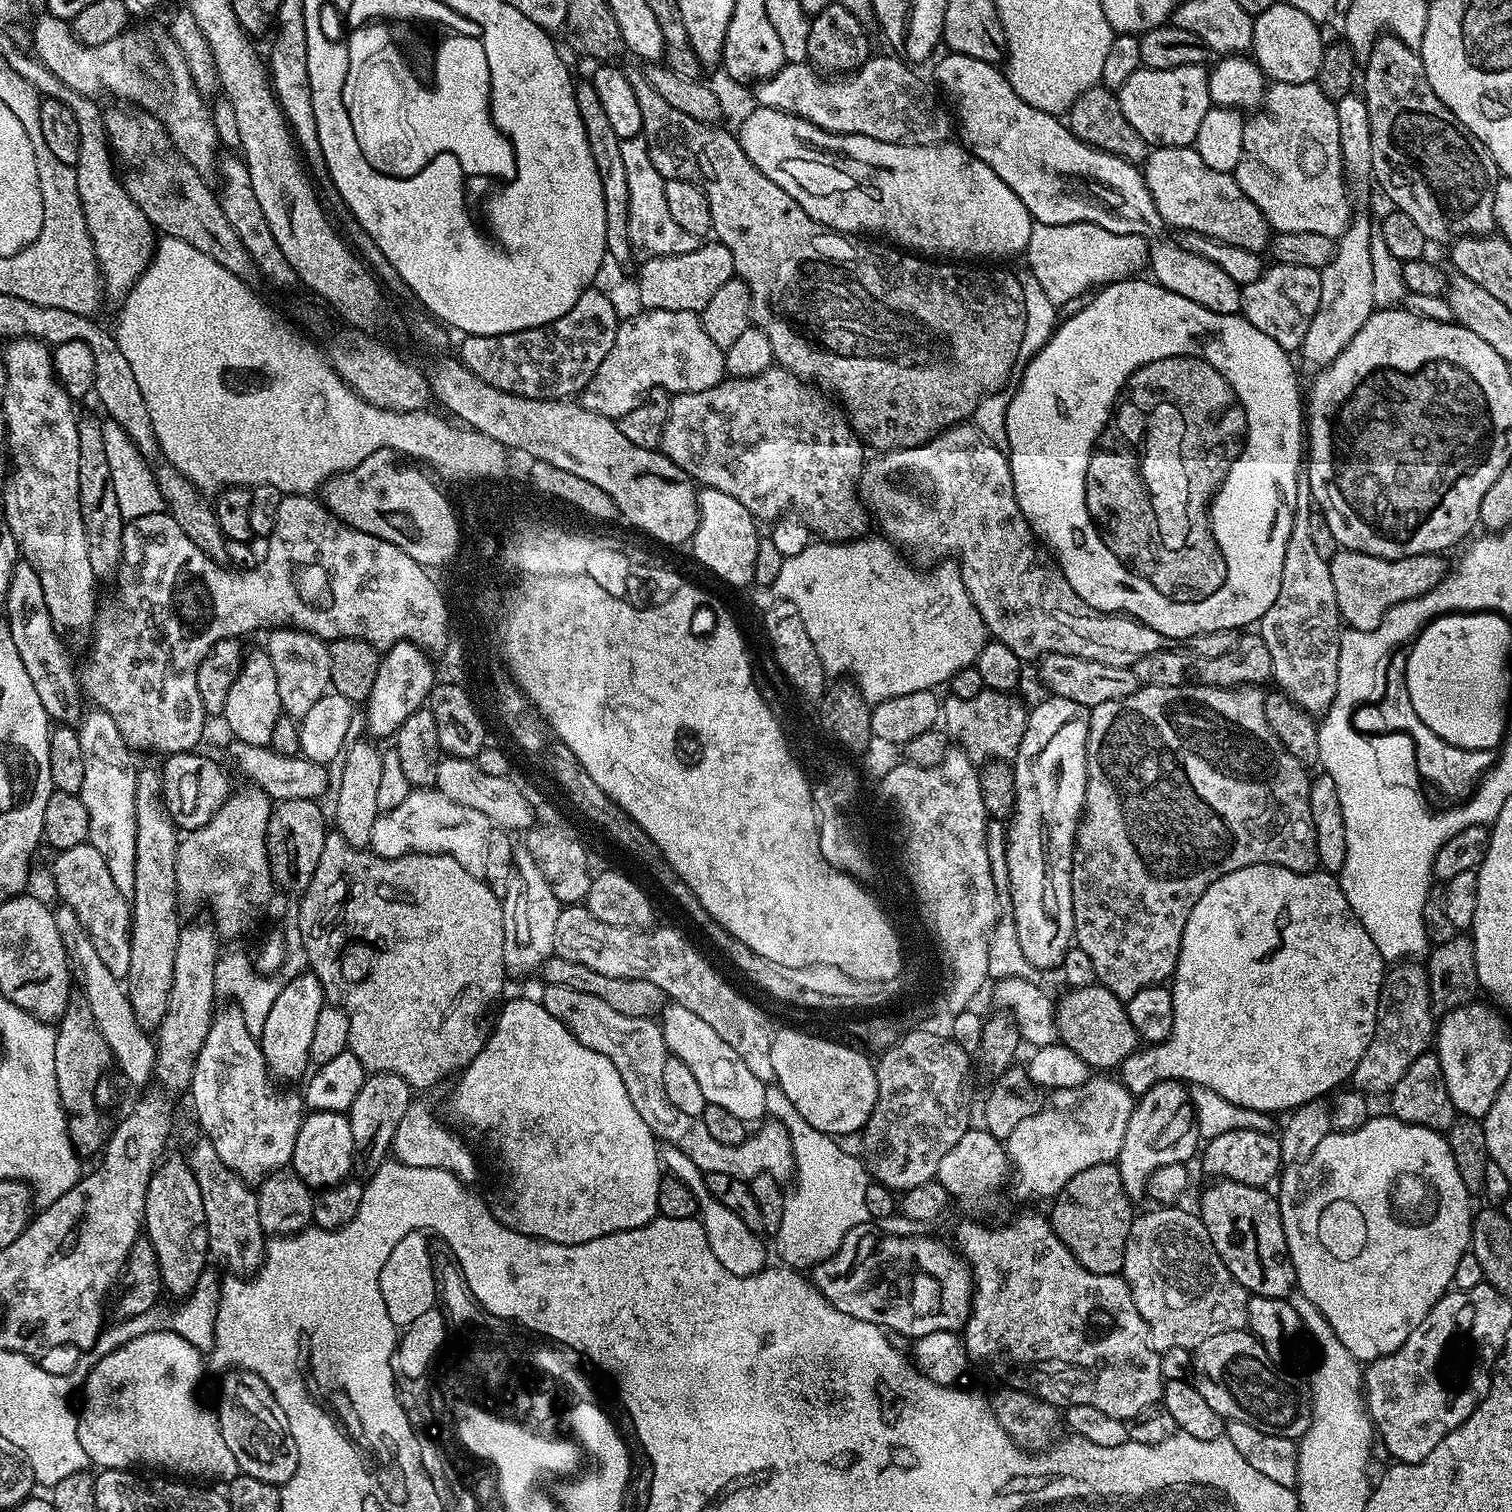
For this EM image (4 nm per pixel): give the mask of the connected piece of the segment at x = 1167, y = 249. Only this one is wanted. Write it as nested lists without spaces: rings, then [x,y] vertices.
[[[1153,239],[1148,250],[1147,267],[1152,268],[1151,279],[1160,287],[1170,290],[1174,294],[1182,294],[1182,298],[1190,298],[1190,302],[1198,302],[1198,306],[1202,306],[1206,310],[1214,310],[1218,314],[1230,314],[1231,316],[1235,316],[1241,311],[1241,285],[1236,284],[1234,278],[1230,278],[1230,274],[1226,274],[1226,270],[1222,270],[1222,266],[1194,254],[1189,248],[1185,248],[1183,243],[1176,241],[1175,244],[1172,240],[1155,241]]]

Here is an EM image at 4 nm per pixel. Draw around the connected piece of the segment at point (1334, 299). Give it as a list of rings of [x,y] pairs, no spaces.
[[[1360,214],[1353,215],[1348,228],[1336,240],[1336,253],[1326,267],[1319,269],[1322,282],[1322,298],[1318,302],[1318,310],[1314,314],[1314,322],[1310,322],[1310,330],[1306,330],[1306,338],[1300,344],[1298,356],[1311,370],[1326,368],[1346,350],[1350,338],[1362,330],[1362,326],[1370,319],[1374,309],[1374,266],[1370,263],[1370,242],[1374,235],[1374,224]]]

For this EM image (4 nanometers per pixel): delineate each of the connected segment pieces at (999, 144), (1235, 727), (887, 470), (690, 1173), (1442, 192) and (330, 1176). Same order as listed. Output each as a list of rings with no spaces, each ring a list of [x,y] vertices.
[[[948,52],[938,60],[935,61],[936,80],[941,90],[952,99],[950,108],[955,123],[960,123],[959,139],[963,147],[986,162],[986,166],[990,166],[990,170],[994,170],[994,174],[998,174],[998,178],[1002,178],[1002,182],[1022,198],[1022,206],[1026,206],[1035,223],[1097,224],[1102,226],[1102,230],[1110,230],[1114,234],[1134,234],[1145,238],[1166,232],[1162,214],[1158,214],[1158,206],[1154,206],[1143,171],[1137,165],[1101,148],[1092,148],[1079,140],[1059,115],[1022,102],[1022,98],[1014,94],[1014,86],[1010,86],[1007,75],[997,65],[957,52]]]
[[[1177,682],[1174,686],[1145,684],[1137,692],[1130,694],[1126,698],[1114,698],[1114,702],[1102,702],[1097,708],[1091,709],[1088,717],[1086,798],[1084,799],[1084,810],[1076,829],[1076,849],[1072,855],[1074,944],[1075,947],[1086,950],[1086,954],[1090,957],[1090,962],[1094,966],[1094,974],[1098,983],[1125,1002],[1130,998],[1134,998],[1134,994],[1138,994],[1138,990],[1154,988],[1171,981],[1176,971],[1176,963],[1180,957],[1182,934],[1186,930],[1186,922],[1190,918],[1190,910],[1194,910],[1194,906],[1198,906],[1198,898],[1202,898],[1202,894],[1206,894],[1208,887],[1214,882],[1218,882],[1218,878],[1222,878],[1228,872],[1242,870],[1246,866],[1258,866],[1259,864],[1273,864],[1274,866],[1282,866],[1286,870],[1294,870],[1295,872],[1315,872],[1318,868],[1318,842],[1314,838],[1314,818],[1310,818],[1310,786],[1312,785],[1313,777],[1311,775],[1308,776],[1309,769],[1305,765],[1300,764],[1298,758],[1294,758],[1294,754],[1287,752],[1282,746],[1282,742],[1278,742],[1274,730],[1270,730],[1270,722],[1266,722],[1266,710],[1264,709],[1265,689],[1254,684],[1243,684],[1241,688],[1215,688],[1212,684],[1195,683],[1184,684],[1184,682]]]
[[[953,424],[925,444],[888,450],[877,456],[880,456],[877,460],[869,459],[865,463],[858,486],[875,523],[877,520],[885,532],[881,533],[901,549],[913,548],[920,560],[940,562],[945,558],[955,558],[960,566],[960,577],[972,596],[974,606],[982,614],[989,633],[1010,646],[1021,661],[1066,654],[1106,662],[1106,666],[1131,668],[1138,658],[1146,658],[1146,654],[1154,654],[1165,647],[1166,638],[1158,634],[1158,630],[1130,616],[1091,608],[1074,591],[1070,582],[1066,582],[1063,570],[1055,559],[1050,558],[1047,547],[1032,531],[1018,506],[1012,468],[1008,465],[1005,449],[987,440],[975,424]]]
[[[664,1144],[659,1149],[659,1153],[663,1171],[676,1180],[681,1180],[694,1194],[698,1219],[710,1242],[710,1250],[714,1250],[714,1258],[718,1262],[722,1262],[722,1266],[726,1266],[726,1270],[730,1270],[730,1274],[757,1276],[759,1272],[763,1272],[769,1260],[768,1252],[764,1249],[763,1242],[760,1241],[761,1233],[750,1230],[750,1226],[746,1226],[746,1222],[742,1218],[738,1218],[738,1214],[734,1214],[734,1210],[726,1210],[726,1206],[722,1206],[722,1202],[713,1198],[708,1189],[705,1173],[701,1172],[698,1166],[694,1166],[694,1162],[690,1162],[690,1158],[686,1158],[686,1154],[682,1154],[682,1150]]]
[[[1381,34],[1375,37],[1372,53],[1369,54],[1368,59],[1363,61],[1362,64],[1362,84],[1363,80],[1364,90],[1362,90],[1362,97],[1369,111],[1372,175],[1375,183],[1380,183],[1381,190],[1396,203],[1393,205],[1399,211],[1410,214],[1410,218],[1414,218],[1418,230],[1422,230],[1425,241],[1445,240],[1445,242],[1451,242],[1460,239],[1462,236],[1489,235],[1496,228],[1496,219],[1494,218],[1494,186],[1502,178],[1500,170],[1497,168],[1490,150],[1486,150],[1486,146],[1482,142],[1478,142],[1478,138],[1474,138],[1474,134],[1470,134],[1470,130],[1466,130],[1466,126],[1462,122],[1458,122],[1458,118],[1444,105],[1442,98],[1438,98],[1438,94],[1434,94],[1434,90],[1426,78],[1426,66],[1422,62],[1419,51],[1415,47],[1403,44],[1399,36]]]
[[[309,1111],[296,1135],[290,1168],[309,1189],[333,1188],[353,1175],[352,1159],[357,1156],[354,1134],[345,1113]]]

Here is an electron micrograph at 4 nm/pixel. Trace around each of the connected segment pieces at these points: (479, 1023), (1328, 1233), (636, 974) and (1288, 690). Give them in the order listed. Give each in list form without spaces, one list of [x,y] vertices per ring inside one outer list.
[[[332,830],[325,835],[324,845],[322,846],[322,856],[318,858],[318,870],[314,870],[314,878],[310,882],[310,886],[299,897],[300,909],[294,916],[294,922],[300,928],[302,934],[302,942],[304,943],[304,954],[306,964],[310,971],[316,975],[320,985],[326,989],[329,997],[336,996],[335,1003],[344,1009],[348,1015],[350,1022],[350,1034],[348,1035],[348,1051],[352,1052],[358,1058],[358,1062],[362,1062],[365,1073],[389,1072],[390,1074],[398,1074],[398,1078],[402,1078],[409,1084],[412,1089],[420,1090],[420,1088],[428,1088],[435,1080],[443,1078],[447,1072],[455,1073],[457,1070],[463,1070],[468,1067],[477,1054],[484,1049],[484,1043],[488,1041],[488,1033],[490,1031],[490,1016],[488,1020],[487,1012],[491,1010],[492,1003],[500,996],[500,991],[504,988],[504,976],[506,977],[506,969],[504,966],[504,905],[501,897],[495,896],[490,890],[490,886],[484,883],[483,879],[474,874],[467,872],[462,866],[458,866],[458,862],[454,862],[454,858],[443,856],[442,854],[434,854],[433,852],[407,852],[404,856],[398,858],[382,858],[371,850],[363,848],[355,848],[346,842],[346,838],[342,838],[339,832]]]
[[[1376,1114],[1369,1118],[1364,1125],[1359,1126],[1358,1130],[1350,1130],[1349,1132],[1333,1130],[1329,1132],[1326,1138],[1322,1138],[1322,1142],[1318,1142],[1318,1146],[1314,1150],[1314,1154],[1310,1154],[1310,1158],[1306,1158],[1301,1164],[1294,1164],[1283,1169],[1282,1175],[1278,1180],[1278,1185],[1279,1184],[1280,1192],[1278,1191],[1278,1199],[1280,1201],[1280,1213],[1282,1214],[1282,1226],[1284,1227],[1284,1233],[1286,1234],[1288,1253],[1290,1254],[1292,1265],[1296,1271],[1296,1283],[1299,1291],[1306,1298],[1310,1298],[1310,1302],[1314,1302],[1314,1306],[1318,1306],[1320,1313],[1328,1319],[1328,1324],[1334,1330],[1334,1334],[1338,1334],[1342,1346],[1346,1346],[1346,1350],[1350,1350],[1350,1354],[1356,1360],[1361,1362],[1371,1362],[1397,1352],[1406,1342],[1408,1335],[1420,1325],[1422,1318],[1426,1318],[1426,1314],[1430,1309],[1444,1297],[1445,1292],[1453,1287],[1453,1280],[1455,1278],[1455,1271],[1458,1270],[1459,1260],[1469,1251],[1472,1242],[1472,1217],[1474,1215],[1474,1207],[1472,1208],[1473,1201],[1470,1199],[1466,1186],[1462,1182],[1462,1174],[1458,1174],[1458,1166],[1454,1166],[1454,1154],[1450,1154],[1450,1146],[1448,1145],[1447,1139],[1445,1139],[1441,1133],[1430,1130],[1429,1128],[1423,1128],[1417,1124],[1403,1124],[1401,1120],[1396,1119],[1396,1117],[1391,1114],[1385,1114],[1385,1116],[1377,1116]]]
[[[564,906],[561,907],[558,914],[558,922],[554,922],[554,953],[555,955],[566,958],[570,962],[578,962],[581,966],[590,966],[590,970],[598,970],[598,974],[606,974],[610,978],[630,978],[631,980],[645,980],[646,982],[654,982],[654,986],[658,986],[658,990],[662,990],[665,997],[671,1003],[686,1006],[686,1010],[694,1010],[694,1014],[698,1014],[698,1018],[702,1018],[702,1022],[714,1026],[714,1031],[718,1034],[718,1038],[722,1038],[722,1042],[730,1042],[730,1046],[734,1046],[734,1054],[738,1054],[738,1058],[742,1058],[742,1062],[746,1062],[746,1067],[750,1069],[750,1074],[754,1074],[754,1078],[761,1080],[764,1085],[773,1083],[776,1076],[773,1067],[773,1059],[771,1057],[771,1042],[773,1038],[774,1028],[768,1025],[768,1020],[743,996],[740,992],[735,992],[718,973],[712,969],[712,964],[679,932],[676,928],[656,928],[651,930],[641,930],[639,928],[619,928],[618,926],[610,926],[606,922],[598,922],[598,918],[594,918],[594,914],[590,914],[587,907],[584,906]]]
[[[1306,474],[1298,478],[1296,491],[1296,517],[1290,530],[1290,538],[1286,542],[1286,558],[1282,562],[1282,586],[1278,590],[1278,598],[1274,598],[1274,606],[1266,610],[1264,617],[1258,622],[1258,634],[1266,642],[1270,650],[1272,663],[1272,680],[1275,687],[1282,690],[1299,708],[1306,710],[1314,718],[1323,717],[1334,702],[1334,694],[1338,690],[1338,658],[1340,657],[1340,638],[1342,621],[1338,602],[1334,594],[1334,578],[1328,569],[1329,561],[1317,553],[1310,534],[1310,516],[1314,511],[1312,487]]]

